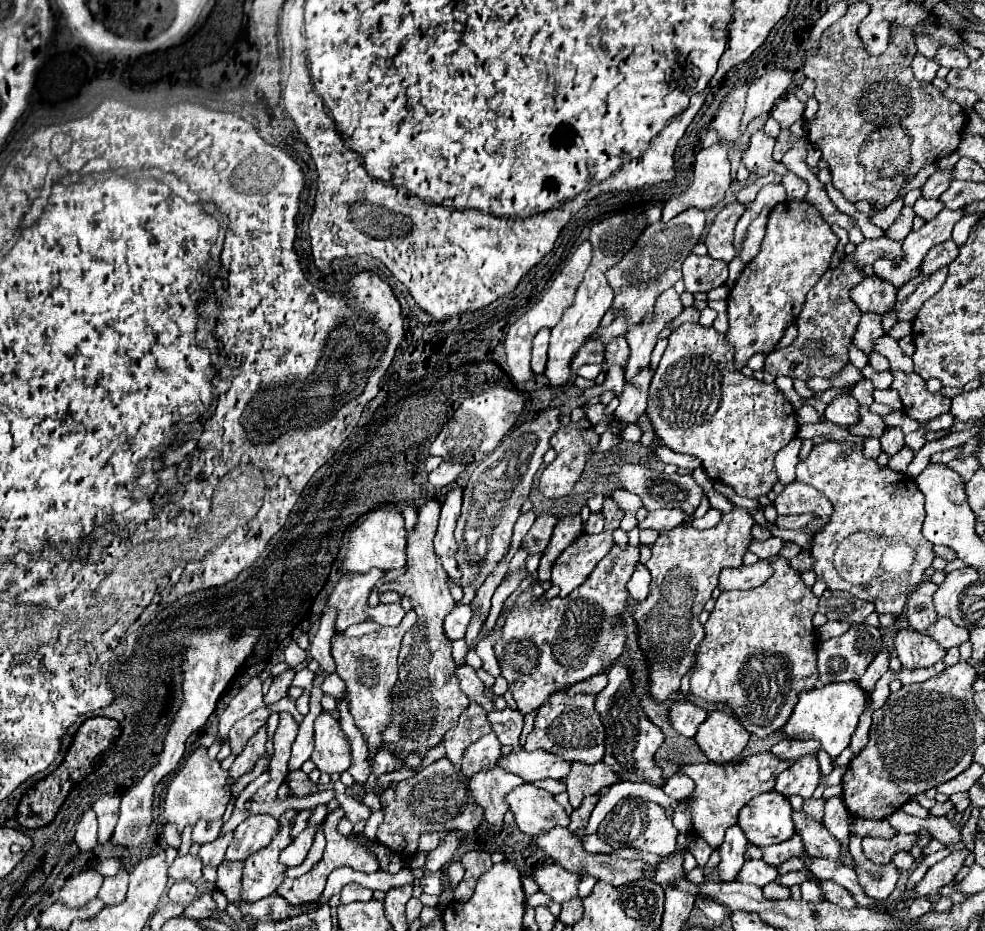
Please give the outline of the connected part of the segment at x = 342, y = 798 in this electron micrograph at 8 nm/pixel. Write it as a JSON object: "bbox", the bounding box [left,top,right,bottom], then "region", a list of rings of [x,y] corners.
{"bbox":[335,781,371,823],"region":[[[341,781],[335,783],[335,793],[337,793],[337,801],[341,803],[341,807],[345,809],[345,817],[353,823],[357,821],[367,821],[371,815],[371,809],[365,803],[357,803],[353,797],[345,795],[345,785]]]}

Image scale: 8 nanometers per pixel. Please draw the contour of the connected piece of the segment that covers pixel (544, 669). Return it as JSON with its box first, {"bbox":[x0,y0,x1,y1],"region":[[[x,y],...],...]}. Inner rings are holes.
{"bbox":[493,545,639,713],"region":[[[615,545],[609,555],[599,561],[585,583],[571,591],[567,599],[555,597],[547,603],[537,599],[531,591],[535,581],[517,597],[514,608],[505,613],[503,633],[495,641],[493,649],[521,713],[531,713],[555,691],[601,673],[607,663],[623,653],[625,629],[621,615],[627,611],[629,603],[625,585],[631,579],[637,561],[639,547],[629,545],[627,549],[619,549]],[[541,601],[543,605],[528,608],[529,603]]]}

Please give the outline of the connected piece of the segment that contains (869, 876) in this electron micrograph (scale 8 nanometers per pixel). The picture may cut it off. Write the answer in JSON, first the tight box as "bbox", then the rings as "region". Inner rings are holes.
{"bbox":[849,825,901,901],"region":[[[852,825],[849,828],[849,853],[859,863],[857,875],[859,875],[863,891],[869,897],[877,899],[877,901],[889,899],[889,895],[893,893],[901,871],[893,863],[889,863],[889,865],[875,865],[875,863],[867,861],[867,857],[861,851],[861,837],[857,837],[854,834]]]}

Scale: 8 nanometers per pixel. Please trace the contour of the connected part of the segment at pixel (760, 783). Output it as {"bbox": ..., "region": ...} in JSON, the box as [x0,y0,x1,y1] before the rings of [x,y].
{"bbox":[679,753,781,849],"region":[[[761,753],[761,755],[751,755],[745,763],[729,763],[729,767],[717,767],[713,763],[683,765],[679,773],[689,775],[697,785],[691,795],[693,835],[703,837],[713,849],[717,849],[725,839],[725,831],[737,825],[737,815],[741,807],[745,807],[753,797],[773,791],[779,775],[779,763],[781,759],[777,759],[773,753]]]}

